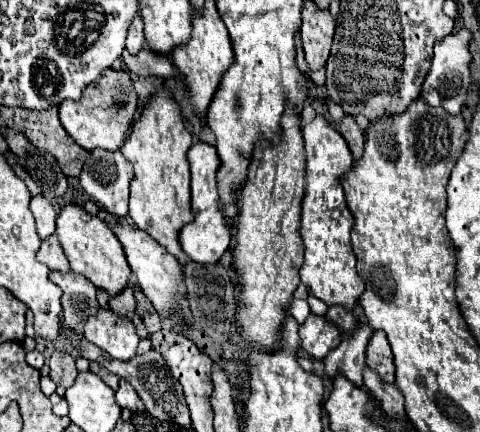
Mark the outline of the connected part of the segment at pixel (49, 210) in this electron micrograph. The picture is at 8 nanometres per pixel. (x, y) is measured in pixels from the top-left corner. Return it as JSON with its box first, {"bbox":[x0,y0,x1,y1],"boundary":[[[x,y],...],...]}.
{"bbox":[30,196,56,240],"boundary":[[[36,196],[30,202],[30,210],[34,214],[40,238],[46,240],[48,236],[52,236],[56,230],[56,208],[54,208],[52,200],[48,200],[44,196]]]}

